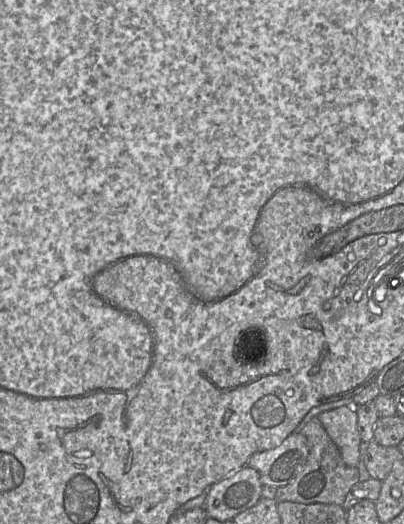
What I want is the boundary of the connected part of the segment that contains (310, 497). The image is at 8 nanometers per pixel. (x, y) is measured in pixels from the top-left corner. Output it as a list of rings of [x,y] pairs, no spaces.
[[[317,416],[301,430],[309,445],[309,455],[303,470],[288,485],[277,488],[277,502],[289,501],[301,504],[336,504],[343,506],[347,494],[359,482],[358,467],[346,465],[340,451],[328,436]]]

